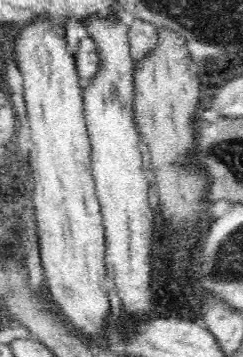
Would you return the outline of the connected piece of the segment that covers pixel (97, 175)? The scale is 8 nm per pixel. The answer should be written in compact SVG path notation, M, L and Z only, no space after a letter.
M91 17L82 21L87 35L95 42L98 49L99 69L91 83L82 90L84 114L91 140L92 175L96 184L96 197L102 212L102 224L106 235L106 266L114 277L119 297L123 299L125 313L129 318L141 317L151 311L151 249L153 243L153 209L149 203L149 177L145 176L139 152L139 141L135 130L134 114L134 69L127 26L121 18Z

